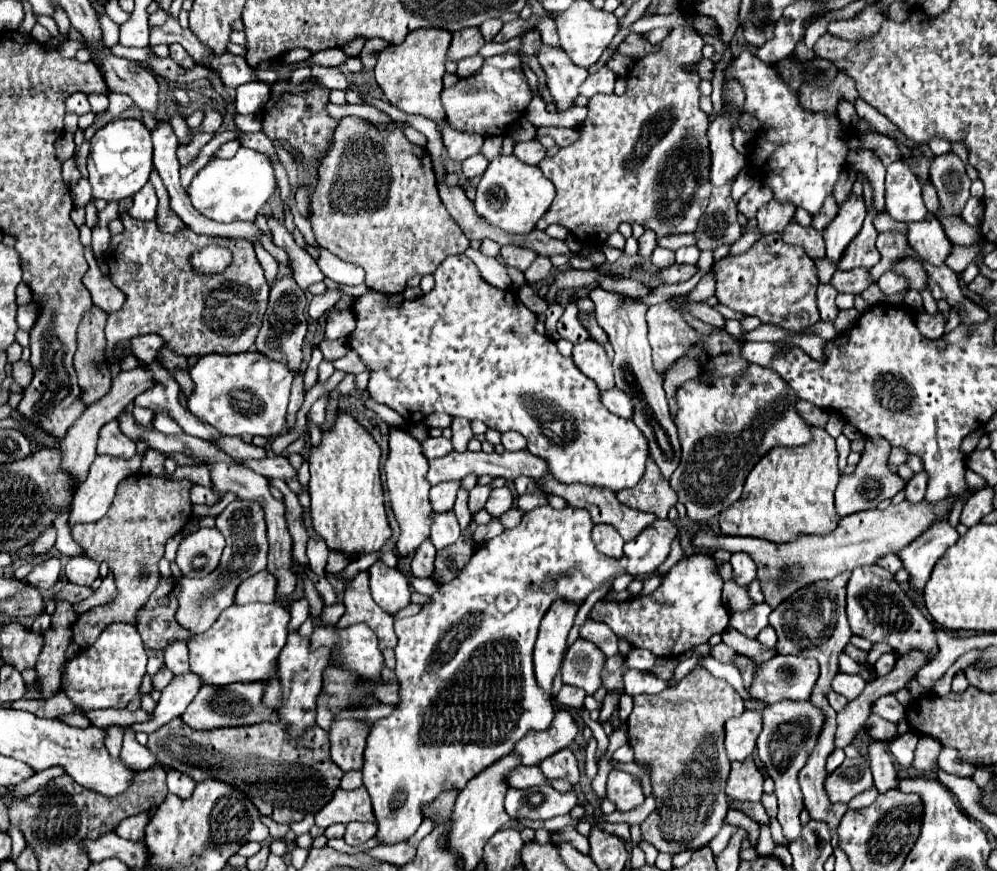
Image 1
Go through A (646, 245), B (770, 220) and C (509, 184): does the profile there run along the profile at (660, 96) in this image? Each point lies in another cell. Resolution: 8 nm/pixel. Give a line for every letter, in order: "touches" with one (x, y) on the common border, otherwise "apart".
A: touches (653, 232)
B: apart
C: touches (555, 193)

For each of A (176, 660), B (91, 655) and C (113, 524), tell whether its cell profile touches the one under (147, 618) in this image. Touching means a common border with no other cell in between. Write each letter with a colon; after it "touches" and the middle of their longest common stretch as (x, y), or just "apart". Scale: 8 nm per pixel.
A: touches (174, 640)
B: touches (140, 637)
C: touches (145, 601)

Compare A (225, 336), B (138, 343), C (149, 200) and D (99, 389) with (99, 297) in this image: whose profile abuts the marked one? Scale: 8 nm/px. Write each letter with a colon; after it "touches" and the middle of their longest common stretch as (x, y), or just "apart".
A: touches (120, 290)
B: apart
C: apart
D: touches (101, 309)

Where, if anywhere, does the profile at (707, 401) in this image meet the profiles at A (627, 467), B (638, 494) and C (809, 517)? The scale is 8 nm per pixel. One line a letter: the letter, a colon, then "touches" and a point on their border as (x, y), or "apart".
A: apart
B: touches (673, 490)
C: touches (758, 462)

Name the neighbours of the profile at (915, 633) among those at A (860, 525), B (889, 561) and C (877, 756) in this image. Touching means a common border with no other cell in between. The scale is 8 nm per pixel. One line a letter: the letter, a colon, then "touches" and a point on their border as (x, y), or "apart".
A: touches (863, 566)
B: touches (884, 568)
C: apart

